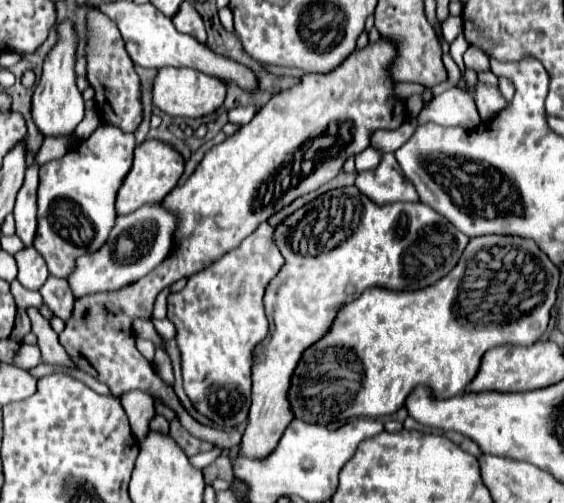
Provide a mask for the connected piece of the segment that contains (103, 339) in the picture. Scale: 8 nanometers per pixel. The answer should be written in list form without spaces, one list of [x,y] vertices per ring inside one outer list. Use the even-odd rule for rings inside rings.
[[[380,38],[362,50],[354,50],[328,74],[304,74],[296,86],[274,94],[252,122],[222,144],[210,148],[186,184],[176,186],[164,198],[164,206],[176,212],[178,218],[174,254],[128,288],[76,300],[74,312],[60,334],[60,344],[80,370],[94,374],[114,396],[128,390],[144,390],[160,398],[196,438],[220,448],[238,446],[242,438],[240,432],[204,426],[182,408],[174,390],[156,376],[152,364],[136,350],[132,322],[136,318],[150,318],[152,304],[162,288],[200,272],[224,252],[236,248],[272,214],[336,178],[348,158],[358,156],[370,146],[372,132],[396,130],[406,122],[406,100],[396,96],[396,80],[390,76],[390,66],[396,56],[396,44],[388,38]],[[332,124],[334,142],[330,144],[328,128]]]

